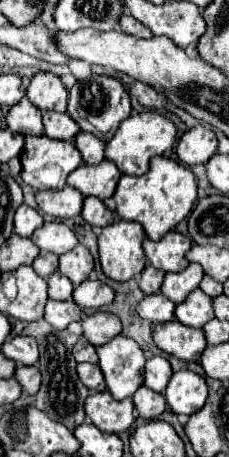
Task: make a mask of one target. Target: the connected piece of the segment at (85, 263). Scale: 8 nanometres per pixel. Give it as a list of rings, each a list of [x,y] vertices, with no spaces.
[[[81,244],[59,256],[59,272],[67,276],[75,286],[87,280],[91,270],[93,270],[93,256]]]

